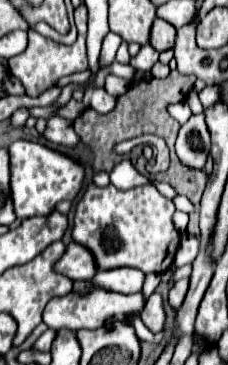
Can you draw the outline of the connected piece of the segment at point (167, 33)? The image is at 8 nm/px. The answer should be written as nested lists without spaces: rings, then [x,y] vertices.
[[[156,18],[150,30],[150,46],[154,46],[158,52],[164,52],[174,46],[174,34],[176,34],[174,26]]]

